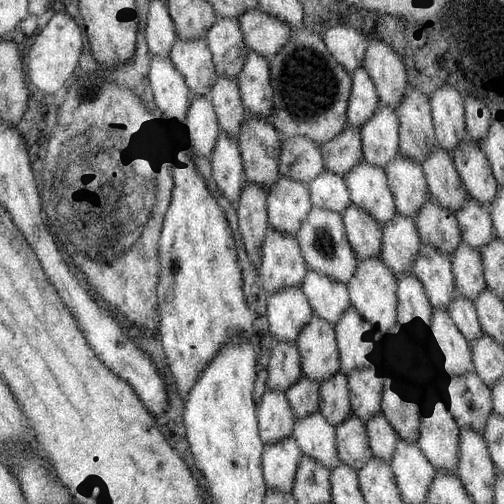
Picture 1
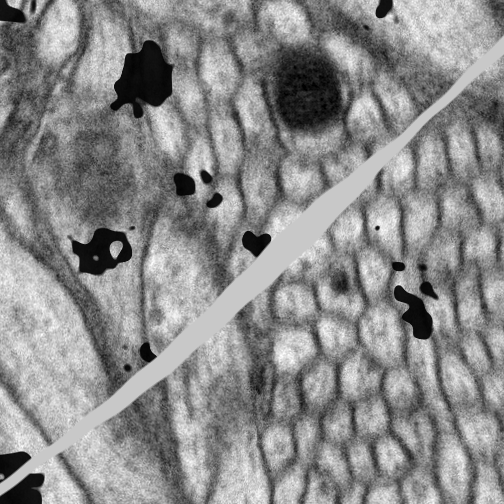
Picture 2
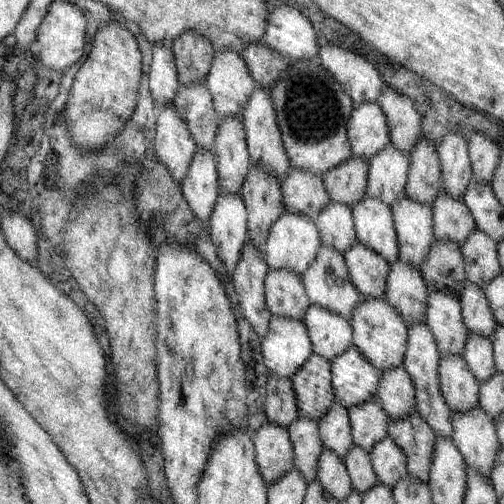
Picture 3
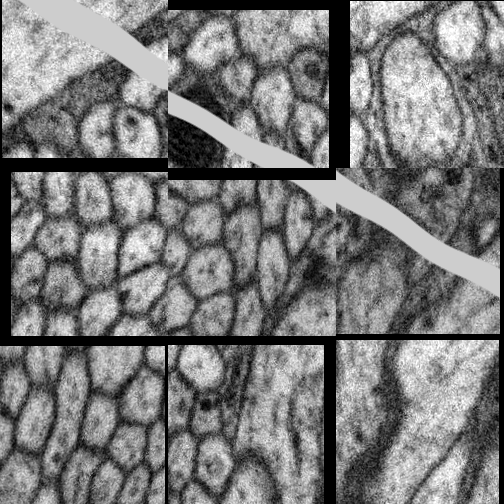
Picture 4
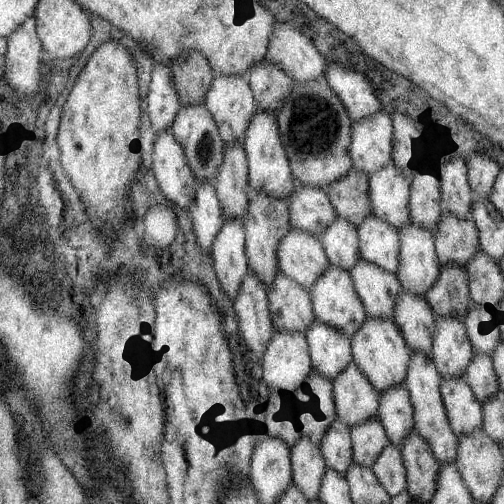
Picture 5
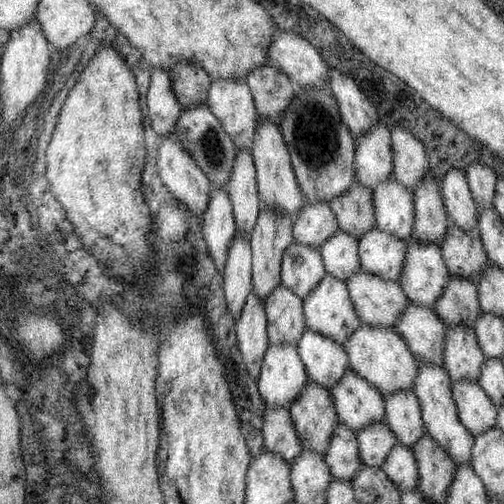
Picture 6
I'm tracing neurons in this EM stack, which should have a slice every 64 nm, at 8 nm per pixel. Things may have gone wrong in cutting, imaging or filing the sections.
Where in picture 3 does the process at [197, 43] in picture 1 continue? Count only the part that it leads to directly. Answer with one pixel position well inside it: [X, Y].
[194, 103]

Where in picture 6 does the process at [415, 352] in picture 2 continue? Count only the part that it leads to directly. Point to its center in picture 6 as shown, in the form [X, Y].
[432, 386]

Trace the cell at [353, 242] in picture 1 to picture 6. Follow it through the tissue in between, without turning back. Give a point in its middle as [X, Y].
[377, 299]

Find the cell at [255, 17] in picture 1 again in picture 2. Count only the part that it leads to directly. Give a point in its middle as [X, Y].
[256, 54]

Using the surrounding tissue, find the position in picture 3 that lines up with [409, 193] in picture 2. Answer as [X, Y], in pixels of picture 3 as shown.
[399, 190]

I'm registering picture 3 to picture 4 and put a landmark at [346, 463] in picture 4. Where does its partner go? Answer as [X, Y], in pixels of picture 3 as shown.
[141, 446]

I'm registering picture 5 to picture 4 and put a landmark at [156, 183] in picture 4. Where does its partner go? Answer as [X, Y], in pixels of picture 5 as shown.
[366, 168]

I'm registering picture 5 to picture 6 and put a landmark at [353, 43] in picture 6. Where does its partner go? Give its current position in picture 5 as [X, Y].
[357, 48]

